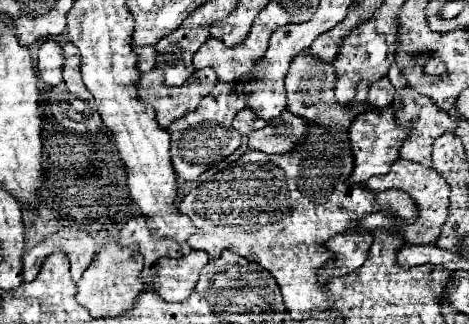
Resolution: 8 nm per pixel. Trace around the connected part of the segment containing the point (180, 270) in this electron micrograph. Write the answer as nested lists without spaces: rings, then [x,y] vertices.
[[[191,251],[179,259],[159,259],[153,285],[155,293],[165,301],[185,301],[207,263],[209,255],[205,251]]]

